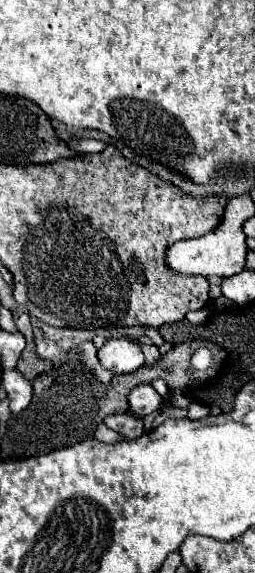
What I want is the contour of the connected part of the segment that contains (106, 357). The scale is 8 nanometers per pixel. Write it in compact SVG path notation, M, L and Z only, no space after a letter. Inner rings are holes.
M109 339L97 351L97 359L113 375L125 375L137 371L143 365L143 353L131 339Z

